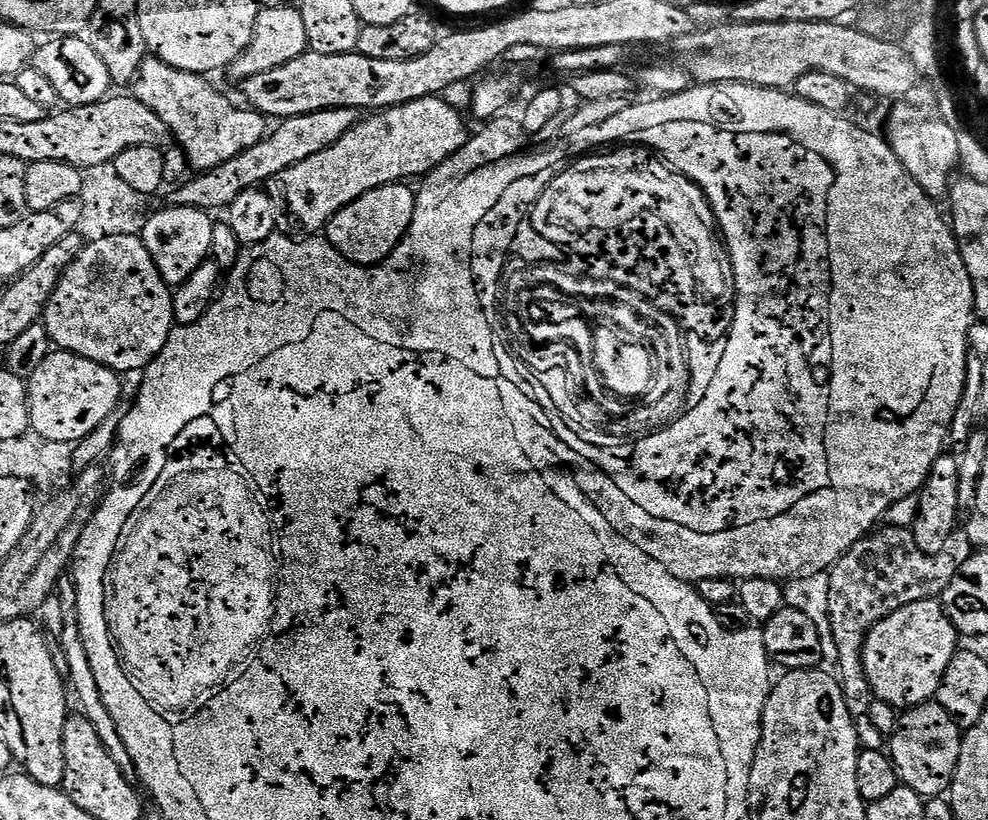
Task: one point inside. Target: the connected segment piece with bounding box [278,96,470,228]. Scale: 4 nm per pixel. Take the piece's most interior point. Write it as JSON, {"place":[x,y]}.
{"place":[396,143]}

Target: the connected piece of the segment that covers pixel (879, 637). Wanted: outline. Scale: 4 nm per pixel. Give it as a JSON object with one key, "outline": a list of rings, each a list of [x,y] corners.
{"outline":[[[939,599],[919,600],[890,614],[890,618],[868,634],[864,643],[862,669],[868,676],[875,699],[899,710],[929,703],[939,693],[956,658],[956,640],[956,628]]]}

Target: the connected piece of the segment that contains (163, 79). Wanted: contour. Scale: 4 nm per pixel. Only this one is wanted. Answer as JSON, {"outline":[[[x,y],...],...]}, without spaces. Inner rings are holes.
{"outline":[[[148,58],[139,66],[134,84],[136,100],[161,116],[165,126],[171,129],[175,143],[184,147],[189,162],[200,174],[238,158],[246,149],[258,146],[270,132],[264,113],[231,104],[214,85],[204,80],[207,79],[203,75],[171,68],[159,58]]]}

